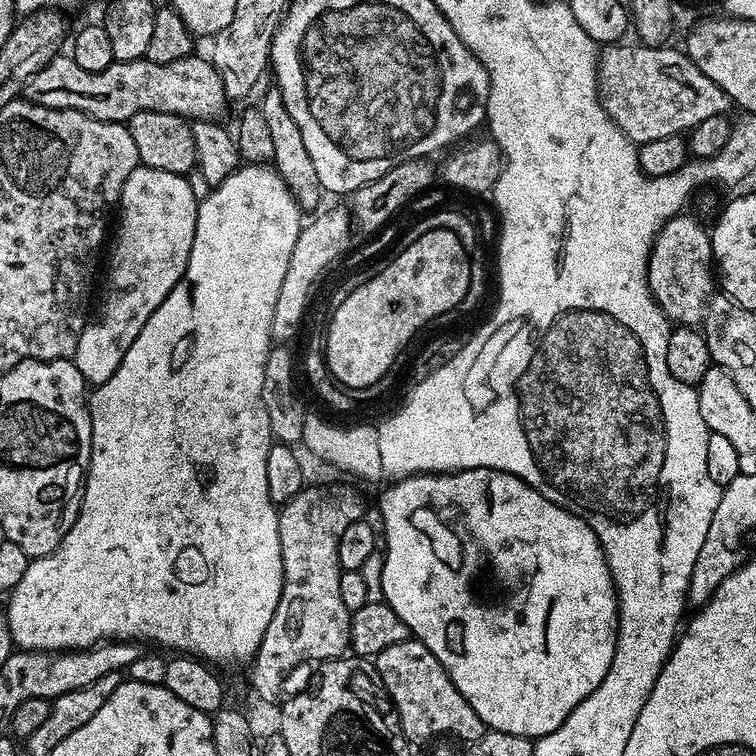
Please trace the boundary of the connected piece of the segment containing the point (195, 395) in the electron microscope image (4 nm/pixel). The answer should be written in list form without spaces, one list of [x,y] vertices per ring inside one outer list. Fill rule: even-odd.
[[[244,164],[244,165],[243,165],[243,166],[241,166],[241,167],[239,167],[239,168],[237,168],[237,169],[236,169],[236,172],[235,172],[235,173],[234,173],[234,174],[230,174],[230,178],[226,178],[226,182],[222,182],[222,183],[221,183],[221,184],[220,184],[220,185],[219,185],[219,186],[217,186],[217,188],[214,188],[214,189],[211,189],[211,191],[209,191],[209,194],[208,194],[208,197],[206,197],[206,199],[205,199],[205,200],[202,200],[202,201],[199,201],[199,205],[200,205],[200,209],[199,209],[199,210],[198,210],[198,222],[197,222],[197,223],[196,223],[196,229],[195,229],[195,230],[194,230],[194,246],[190,246],[190,262],[189,262],[189,263],[188,263],[188,265],[187,265],[187,266],[186,266],[186,270],[185,270],[185,271],[184,271],[184,273],[183,273],[183,274],[182,274],[182,278],[181,278],[181,279],[180,279],[180,281],[179,281],[179,282],[178,282],[178,286],[174,286],[174,290],[170,290],[170,294],[166,294],[166,302],[162,302],[162,306],[158,306],[158,310],[154,310],[154,314],[150,314],[150,318],[149,318],[149,320],[147,320],[147,322],[146,322],[146,326],[142,326],[142,331],[141,331],[141,332],[140,332],[140,333],[138,333],[138,338],[134,338],[134,343],[132,343],[132,345],[131,345],[131,346],[130,346],[130,350],[126,350],[126,358],[122,358],[122,363],[120,363],[120,364],[119,364],[119,366],[118,366],[118,370],[114,370],[114,374],[110,374],[110,378],[106,378],[106,382],[102,382],[102,383],[101,383],[101,384],[97,384],[97,385],[95,385],[95,388],[94,388],[94,391],[93,391],[93,392],[92,392],[92,393],[91,393],[91,396],[90,396],[90,411],[91,411],[91,414],[92,414],[92,453],[91,453],[91,454],[90,454],[90,462],[89,462],[89,463],[88,463],[88,474],[87,474],[87,476],[85,476],[85,477],[84,477],[84,496],[83,496],[83,498],[82,498],[82,499],[81,499],[81,500],[80,500],[80,513],[79,513],[79,514],[78,514],[78,518],[77,518],[77,519],[76,519],[76,521],[75,521],[75,522],[74,522],[74,526],[70,526],[70,530],[69,530],[69,531],[68,531],[68,533],[67,533],[67,534],[66,534],[66,538],[62,538],[62,542],[61,542],[61,543],[60,543],[60,544],[59,544],[59,546],[58,546],[58,547],[57,547],[57,548],[56,548],[56,549],[55,549],[55,550],[53,550],[53,552],[52,552],[52,553],[51,553],[51,554],[49,554],[49,556],[37,556],[37,557],[35,557],[35,559],[33,559],[33,560],[32,560],[32,561],[31,561],[31,563],[29,563],[29,565],[28,565],[28,569],[27,569],[27,570],[26,570],[26,575],[24,575],[24,576],[23,576],[23,578],[22,578],[22,582],[18,582],[18,586],[14,586],[14,587],[13,587],[13,588],[12,588],[12,591],[11,591],[11,593],[10,593],[10,595],[9,595],[9,596],[8,596],[8,597],[7,597],[7,600],[8,600],[8,599],[9,599],[9,600],[8,600],[8,605],[6,605],[6,611],[7,611],[7,613],[8,613],[8,629],[9,629],[9,630],[10,630],[10,634],[11,634],[11,635],[12,635],[12,643],[13,643],[13,645],[15,645],[15,647],[16,647],[16,648],[17,648],[17,649],[20,649],[20,650],[23,650],[23,651],[25,651],[25,652],[78,652],[78,651],[80,651],[80,649],[82,649],[82,648],[92,648],[92,647],[94,647],[94,645],[95,645],[95,644],[99,644],[99,643],[101,643],[101,642],[107,642],[107,641],[109,641],[109,640],[131,640],[131,641],[133,641],[133,642],[143,642],[143,643],[144,643],[144,644],[145,644],[145,645],[147,645],[147,644],[146,644],[146,643],[148,643],[148,644],[150,644],[150,645],[148,645],[148,646],[156,646],[156,645],[152,645],[152,644],[161,644],[161,646],[162,646],[162,647],[164,647],[164,648],[173,648],[173,649],[172,649],[172,650],[171,650],[171,651],[172,651],[172,652],[173,652],[173,653],[176,653],[176,654],[187,654],[187,655],[190,655],[190,656],[194,656],[194,657],[197,657],[197,658],[199,658],[199,659],[201,659],[201,660],[203,660],[203,661],[205,661],[205,662],[207,662],[207,663],[208,663],[208,664],[209,664],[209,665],[212,665],[212,666],[217,666],[217,665],[216,665],[216,664],[240,664],[240,663],[242,663],[242,662],[243,662],[243,660],[244,660],[244,663],[245,663],[245,662],[248,662],[248,661],[251,661],[251,659],[252,659],[252,657],[253,657],[253,656],[255,656],[255,655],[256,655],[256,651],[257,651],[257,650],[258,650],[258,646],[259,646],[259,645],[260,645],[260,643],[261,643],[261,642],[262,642],[262,638],[263,638],[263,637],[264,637],[264,635],[265,635],[265,634],[266,634],[266,626],[270,626],[270,618],[274,618],[274,610],[278,610],[278,602],[279,602],[279,601],[280,601],[280,599],[281,599],[281,598],[282,598],[282,586],[283,586],[283,585],[284,585],[284,567],[283,567],[283,566],[282,566],[282,542],[281,542],[281,541],[280,541],[280,539],[279,539],[279,538],[278,538],[278,522],[279,522],[279,521],[280,521],[280,514],[279,514],[279,511],[278,511],[278,508],[277,508],[277,505],[275,505],[275,504],[273,504],[273,502],[272,502],[272,499],[271,499],[271,498],[270,498],[270,486],[266,486],[266,458],[270,458],[270,450],[271,450],[271,449],[272,449],[272,446],[273,446],[273,443],[274,443],[274,437],[273,437],[273,435],[272,435],[272,431],[271,431],[271,430],[270,430],[270,414],[266,414],[266,402],[262,402],[262,386],[263,386],[263,385],[264,385],[264,367],[265,367],[265,366],[266,366],[266,358],[267,358],[267,357],[268,357],[268,353],[269,353],[269,352],[271,352],[271,351],[272,351],[272,349],[273,349],[273,347],[274,347],[274,341],[273,341],[273,339],[272,339],[272,323],[273,323],[273,322],[274,322],[274,306],[275,306],[275,304],[277,304],[277,302],[278,302],[278,290],[282,290],[282,282],[283,282],[283,281],[284,281],[284,280],[285,280],[285,279],[286,279],[286,266],[290,266],[290,254],[294,254],[294,242],[298,242],[298,234],[299,234],[299,233],[300,233],[300,229],[301,229],[301,227],[302,227],[302,219],[301,219],[301,220],[300,220],[300,216],[302,216],[302,209],[301,209],[301,208],[300,208],[300,207],[298,207],[298,206],[297,206],[297,204],[296,204],[296,199],[295,199],[295,198],[294,198],[294,197],[293,197],[293,196],[292,196],[292,195],[291,195],[291,194],[290,194],[290,190],[289,190],[289,189],[288,189],[288,187],[287,187],[287,186],[286,186],[286,182],[285,182],[285,181],[284,181],[284,180],[283,180],[283,179],[282,179],[282,178],[281,178],[281,177],[280,177],[280,176],[279,176],[279,175],[278,175],[278,174],[277,174],[277,172],[276,172],[276,169],[275,169],[275,167],[272,167],[272,166],[269,166],[269,165],[268,165],[268,164]]]

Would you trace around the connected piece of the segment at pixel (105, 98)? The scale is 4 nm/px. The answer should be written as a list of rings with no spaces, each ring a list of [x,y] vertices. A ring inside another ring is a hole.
[[[58,54],[51,62],[30,78],[23,90],[23,95],[34,104],[41,104],[47,108],[69,108],[85,112],[87,116],[93,116],[99,120],[113,122],[126,122],[134,114],[154,110],[155,112],[173,112],[187,118],[189,121],[221,119],[220,115],[230,107],[230,101],[226,90],[222,86],[222,78],[214,67],[211,59],[204,60],[199,54],[193,54],[182,58],[178,62],[150,62],[147,58],[142,60],[117,60],[106,70],[91,72],[82,70],[78,62],[72,60],[71,55]]]

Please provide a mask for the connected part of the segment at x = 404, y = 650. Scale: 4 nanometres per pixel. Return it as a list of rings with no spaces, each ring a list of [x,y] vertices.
[[[409,638],[394,646],[386,646],[382,654],[374,657],[374,667],[380,676],[380,682],[388,691],[388,699],[396,708],[404,737],[409,742],[428,740],[431,736],[457,736],[460,740],[475,742],[484,737],[484,723],[470,710],[470,702],[458,694],[458,686],[450,678],[450,674],[426,650],[421,640]]]

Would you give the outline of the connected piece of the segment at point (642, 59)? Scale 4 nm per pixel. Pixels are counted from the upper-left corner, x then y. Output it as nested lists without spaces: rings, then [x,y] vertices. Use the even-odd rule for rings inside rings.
[[[620,42],[615,46],[608,46],[598,56],[598,83],[600,85],[600,104],[606,114],[629,136],[632,143],[639,146],[646,142],[661,140],[667,136],[679,136],[687,133],[698,122],[706,118],[723,116],[730,108],[728,95],[717,84],[710,82],[694,66],[694,62],[679,47],[661,46],[648,48],[639,42]]]

